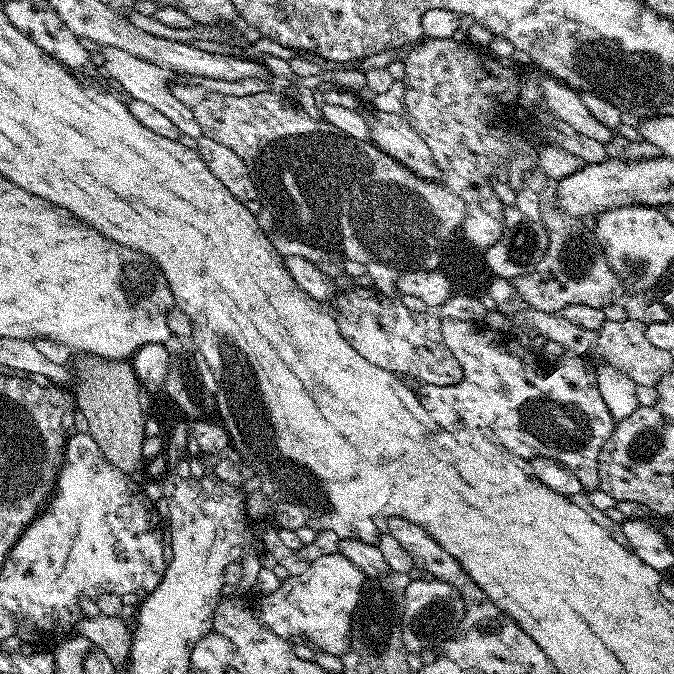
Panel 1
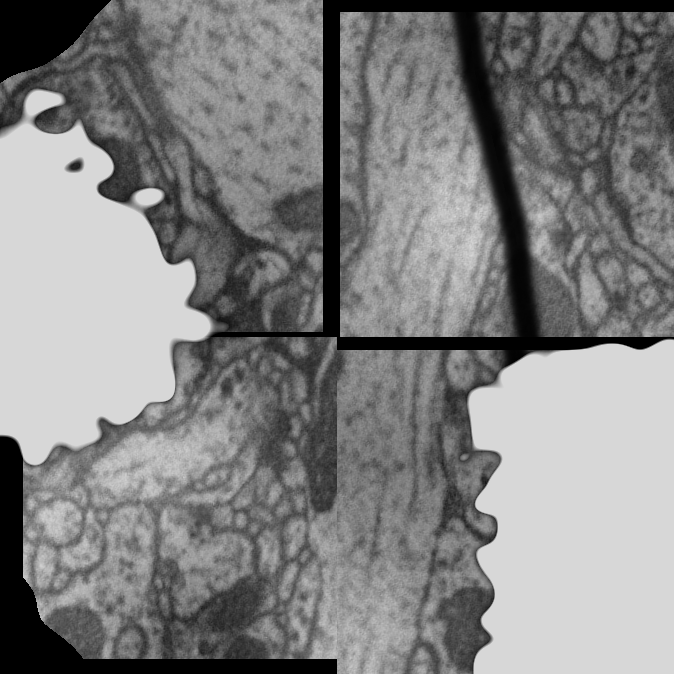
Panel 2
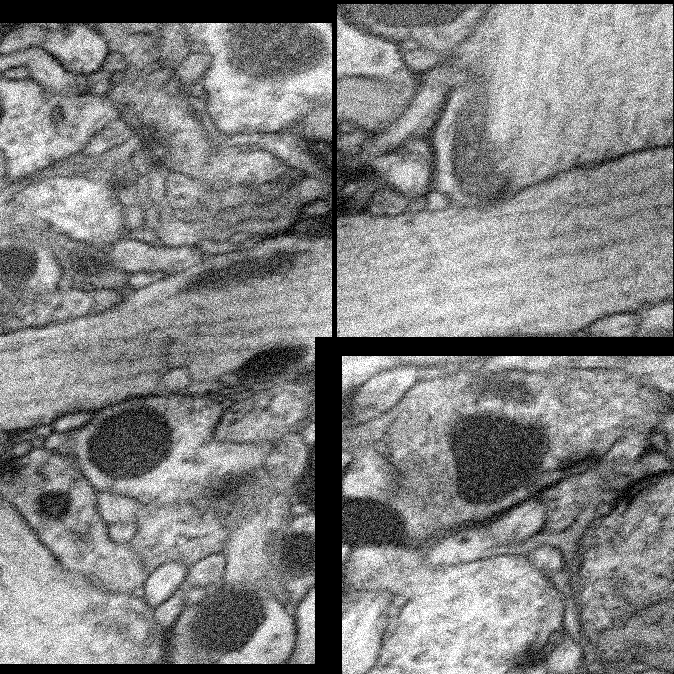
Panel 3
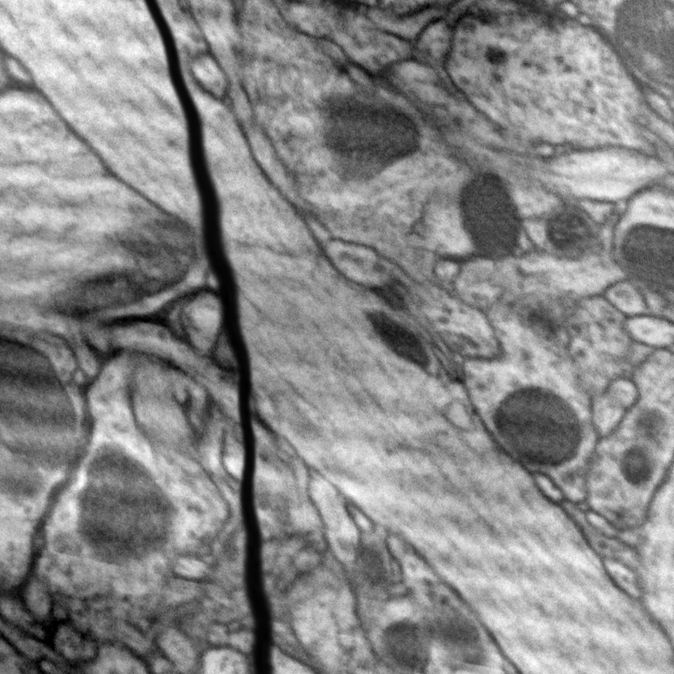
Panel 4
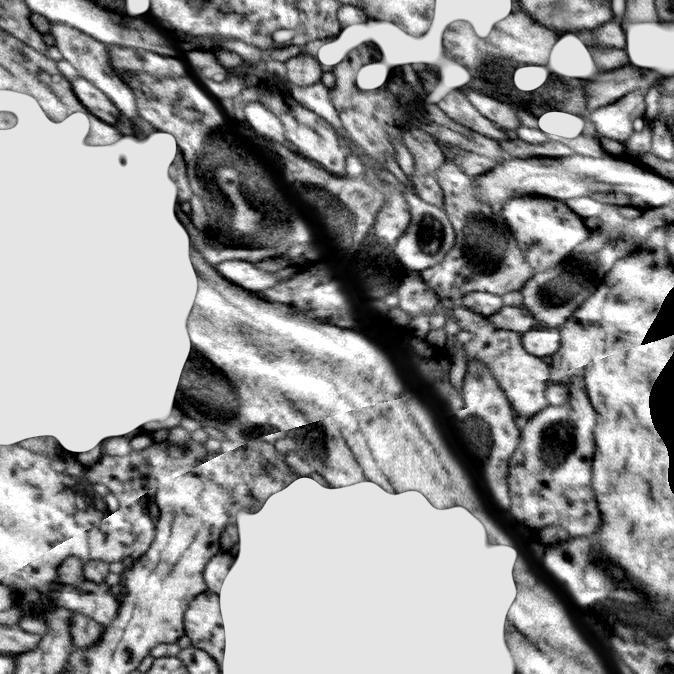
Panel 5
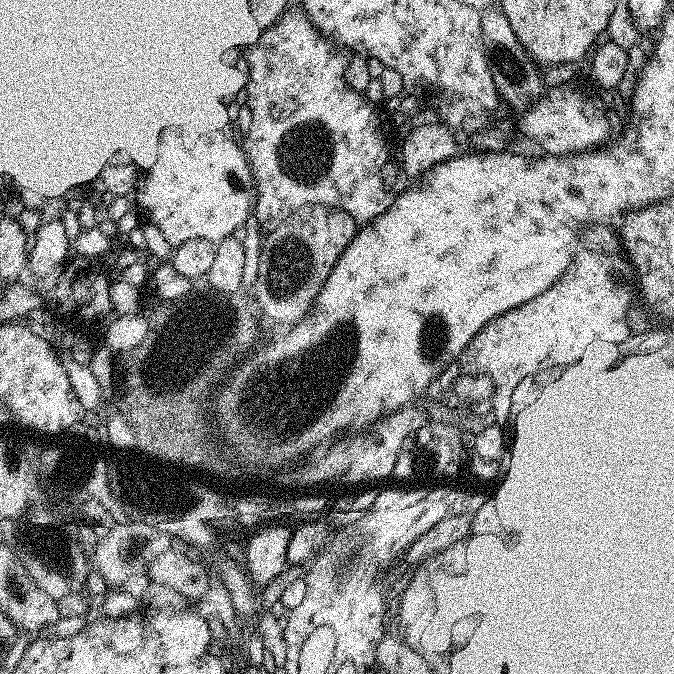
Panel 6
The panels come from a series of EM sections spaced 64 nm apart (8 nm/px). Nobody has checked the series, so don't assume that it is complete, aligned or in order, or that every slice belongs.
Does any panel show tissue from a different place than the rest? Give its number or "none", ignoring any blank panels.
6

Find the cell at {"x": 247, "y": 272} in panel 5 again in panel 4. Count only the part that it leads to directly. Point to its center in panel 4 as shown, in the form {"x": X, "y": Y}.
{"x": 361, "y": 264}

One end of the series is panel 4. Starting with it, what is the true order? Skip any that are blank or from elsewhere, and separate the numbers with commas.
4, 3, 2, 1, 5

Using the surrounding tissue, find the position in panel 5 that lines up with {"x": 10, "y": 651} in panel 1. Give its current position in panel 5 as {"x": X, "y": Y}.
{"x": 1, "y": 628}

